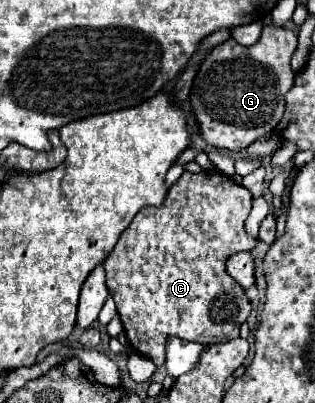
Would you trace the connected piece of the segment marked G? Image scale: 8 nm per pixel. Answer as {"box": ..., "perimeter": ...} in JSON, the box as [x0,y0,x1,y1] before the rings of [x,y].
{"box":[191,24,297,152],"perimeter":[[[275,24],[265,26],[259,42],[253,46],[241,46],[229,38],[213,48],[201,62],[191,90],[191,106],[207,144],[239,152],[275,130],[283,118],[285,94],[293,86],[295,74],[291,72],[289,60],[295,48],[297,34]]]}

